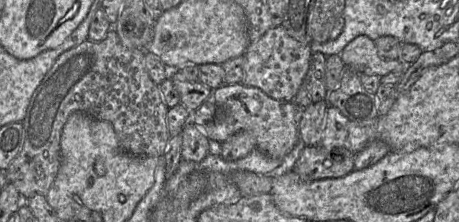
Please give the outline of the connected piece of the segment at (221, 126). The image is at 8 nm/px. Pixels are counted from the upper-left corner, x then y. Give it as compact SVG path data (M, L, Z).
M223 84L212 90L202 105L192 112L191 120L208 137L220 143L239 131L248 131L255 139L255 148L271 158L283 158L299 141L299 108L290 101L273 99L257 87Z

